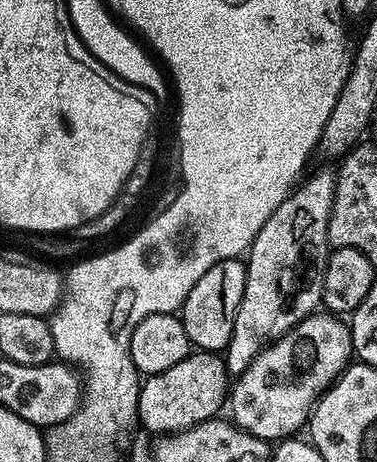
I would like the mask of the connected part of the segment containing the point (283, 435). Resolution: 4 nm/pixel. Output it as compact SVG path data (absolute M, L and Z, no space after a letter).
M311 314L294 328L288 329L281 337L262 349L257 357L242 373L236 376L228 392L229 419L237 428L267 442L277 442L293 437L298 427L310 418L310 409L318 397L333 383L335 377L346 369L352 360L352 341L349 327L341 324L334 314Z

